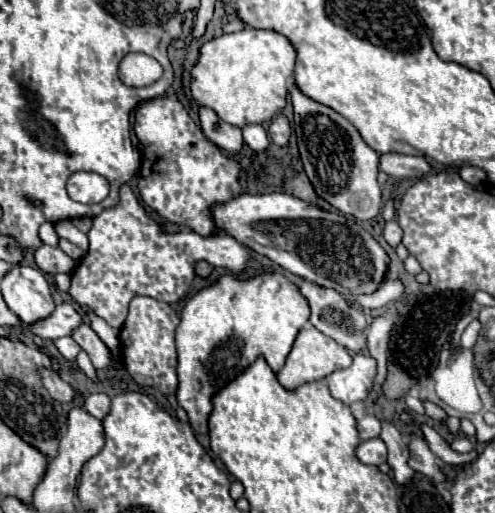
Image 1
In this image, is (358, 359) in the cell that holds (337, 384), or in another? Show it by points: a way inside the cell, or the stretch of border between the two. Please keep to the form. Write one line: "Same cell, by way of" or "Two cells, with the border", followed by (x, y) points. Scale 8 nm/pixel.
Same cell, by way of (345, 390)

